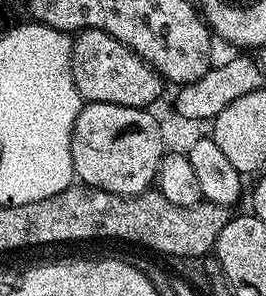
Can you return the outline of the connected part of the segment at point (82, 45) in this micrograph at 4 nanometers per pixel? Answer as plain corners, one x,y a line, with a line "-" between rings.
99,29
76,32
73,39
73,76
75,89
79,89
85,103
148,109
167,87
166,80
146,59
139,58
127,45

